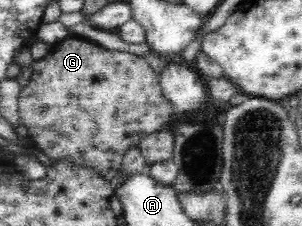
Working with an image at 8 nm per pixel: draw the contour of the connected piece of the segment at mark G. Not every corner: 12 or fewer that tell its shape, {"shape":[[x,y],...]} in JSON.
{"shape":[[70,34],[32,64],[20,124],[108,183],[178,118],[145,59]]}

